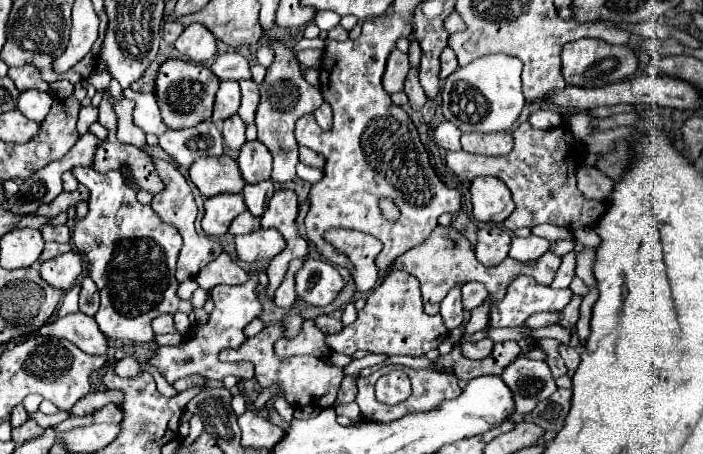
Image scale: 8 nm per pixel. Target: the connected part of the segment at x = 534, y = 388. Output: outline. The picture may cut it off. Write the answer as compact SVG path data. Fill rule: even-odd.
M520 355L502 373L504 383L510 387L518 415L528 415L536 403L548 399L556 391L556 381L544 361L530 361Z

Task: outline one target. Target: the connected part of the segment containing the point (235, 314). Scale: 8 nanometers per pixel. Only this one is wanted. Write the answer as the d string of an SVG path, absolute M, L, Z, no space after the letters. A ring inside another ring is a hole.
M254 269L248 273L248 281L242 285L216 285L212 289L214 299L214 311L210 313L210 321L204 327L192 327L186 339L176 347L158 347L154 351L154 357L150 359L152 365L156 365L168 383L174 383L186 375L202 375L206 379L218 379L222 381L226 375L234 375L236 379L252 379L254 367L252 363L222 363L218 359L218 351L226 347L239 347L244 341L242 329L260 315L262 305L254 295L254 287L258 285L260 271Z

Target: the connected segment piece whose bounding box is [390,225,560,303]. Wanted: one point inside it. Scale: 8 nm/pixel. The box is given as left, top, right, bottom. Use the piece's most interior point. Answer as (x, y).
(445, 259)

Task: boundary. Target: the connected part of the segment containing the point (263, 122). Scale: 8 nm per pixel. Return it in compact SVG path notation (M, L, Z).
M272 43L272 49L276 51L276 61L268 67L268 75L264 83L260 85L260 105L256 111L256 127L258 127L258 141L268 147L268 151L274 157L274 169L272 169L272 181L274 183L286 183L296 177L296 165L298 165L298 143L294 139L294 123L304 113L314 113L316 107L320 107L322 93L320 87L308 85L302 77L300 65L288 47L282 43Z

